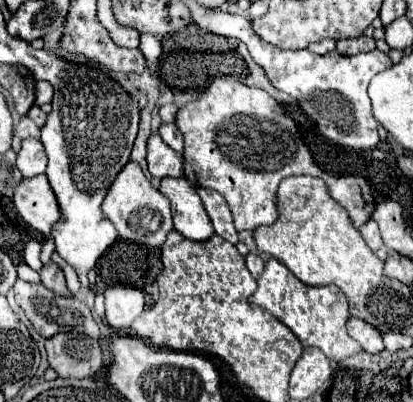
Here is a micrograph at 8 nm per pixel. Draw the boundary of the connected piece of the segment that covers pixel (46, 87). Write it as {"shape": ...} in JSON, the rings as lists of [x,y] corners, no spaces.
{"shape":[[[43,80],[36,81],[35,85],[35,104],[42,106],[51,103],[53,98],[52,85]]]}

